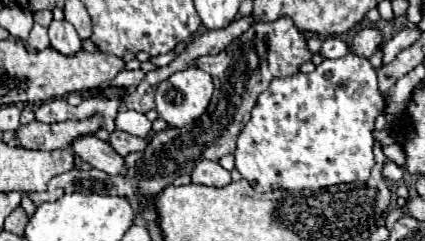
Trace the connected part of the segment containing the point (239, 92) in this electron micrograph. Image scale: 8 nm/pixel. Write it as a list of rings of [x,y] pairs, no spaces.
[[[291,18],[253,24],[253,28],[243,32],[217,56],[201,56],[197,60],[197,66],[209,72],[215,84],[215,92],[209,102],[209,108],[197,122],[185,128],[167,128],[157,132],[149,140],[143,152],[135,152],[125,158],[127,176],[109,176],[97,168],[91,170],[73,168],[49,180],[45,192],[29,192],[31,202],[35,206],[41,206],[43,202],[53,202],[67,192],[125,196],[131,202],[135,200],[137,194],[159,194],[165,186],[173,184],[177,176],[191,174],[193,172],[191,166],[201,162],[203,158],[219,160],[225,154],[233,154],[237,136],[241,128],[247,124],[257,96],[269,86],[273,78],[285,78],[297,74],[299,66],[307,60],[311,60],[311,52],[307,50],[307,40],[295,28]]]

